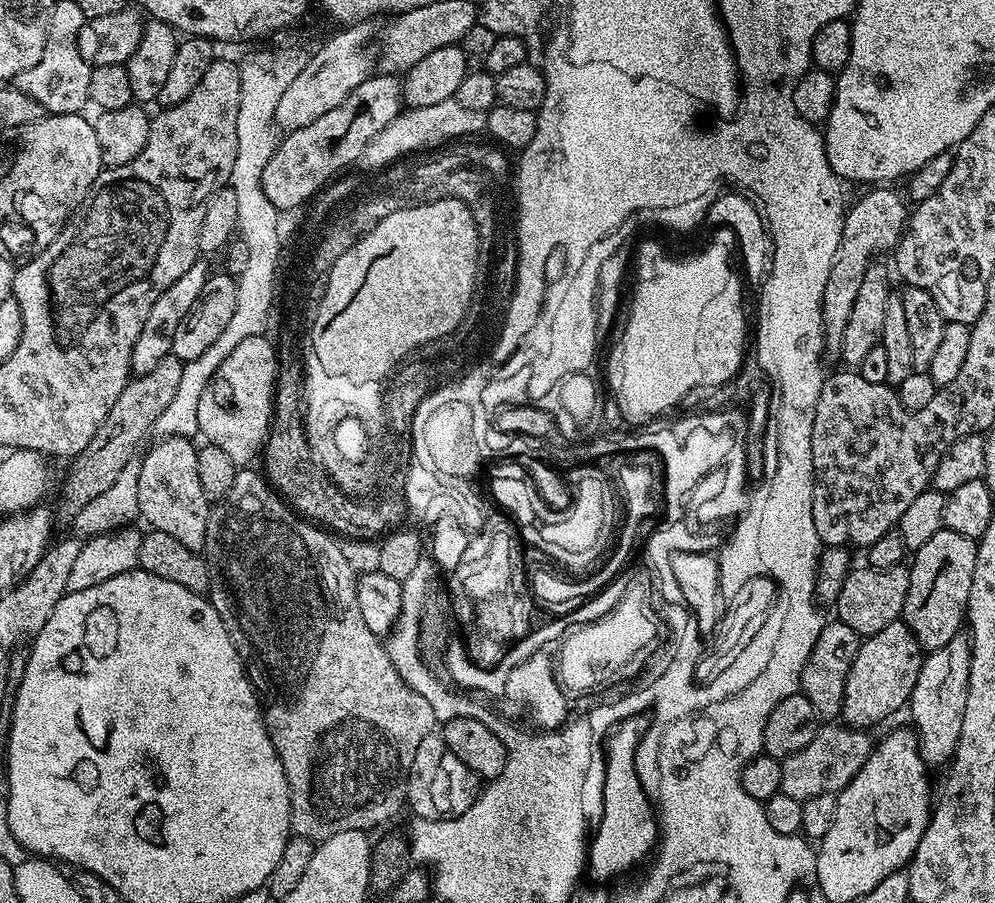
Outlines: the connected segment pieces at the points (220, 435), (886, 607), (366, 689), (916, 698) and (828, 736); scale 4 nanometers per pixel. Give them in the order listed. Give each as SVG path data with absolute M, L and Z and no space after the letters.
M267 335L244 339L239 346L214 370L210 382L206 382L206 390L202 390L202 398L198 401L199 435L218 450L222 450L237 466L244 466L247 460L261 455L264 442L268 438L268 429L272 422L272 400L276 396L277 345Z
M853 567L848 577L842 582L842 590L834 602L835 619L846 622L850 630L854 630L861 638L878 634L878 630L886 630L890 622L901 619L906 606L906 594L910 590L910 574L908 568L870 568Z
M248 470L237 471L234 486L230 486L227 494L211 505L208 513L206 542L202 553L210 574L207 599L212 601L214 610L218 610L218 618L222 618L230 634L230 642L234 642L249 677L265 676L268 680L280 680L280 685L276 688L276 701L269 708L267 705L263 713L268 737L270 742L274 742L274 750L282 762L282 770L286 774L290 790L292 832L313 842L334 838L334 834L342 834L342 830L368 832L379 824L386 823L391 816L398 815L400 807L405 807L408 798L408 775L410 766L414 766L414 753L418 751L422 738L433 735L438 728L437 705L418 690L410 690L410 686L404 681L402 674L398 674L394 662L389 658L385 641L372 633L370 626L366 626L366 621L362 619L362 610L358 610L357 577L352 576L352 564L344 557L343 550L335 544L337 541L325 529L298 518L297 513L272 491L272 485L259 471L244 471Z
M967 635L950 638L946 646L925 655L918 682L914 682L910 709L916 723L914 731L920 741L920 755L929 766L947 765L956 753L958 734L962 734L962 717L966 715L971 657L972 642Z
M840 722L821 723L818 734L814 734L814 742L810 746L802 746L798 754L790 754L780 761L782 766L782 782L780 791L790 798L798 798L801 802L814 798L818 794L839 793L868 764L874 747L869 733L862 728L849 728Z

